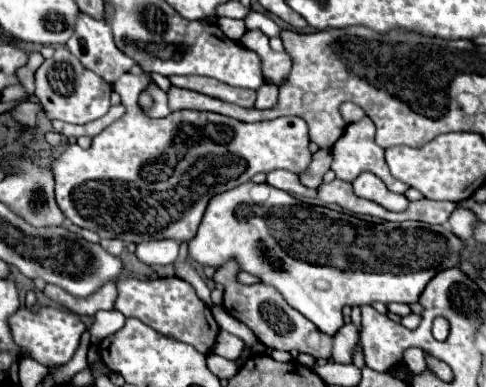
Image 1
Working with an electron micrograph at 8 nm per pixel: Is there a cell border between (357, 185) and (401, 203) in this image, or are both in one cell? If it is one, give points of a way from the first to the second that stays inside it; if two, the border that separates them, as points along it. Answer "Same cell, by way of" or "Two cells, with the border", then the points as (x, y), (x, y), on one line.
Same cell, by way of (363, 191)

